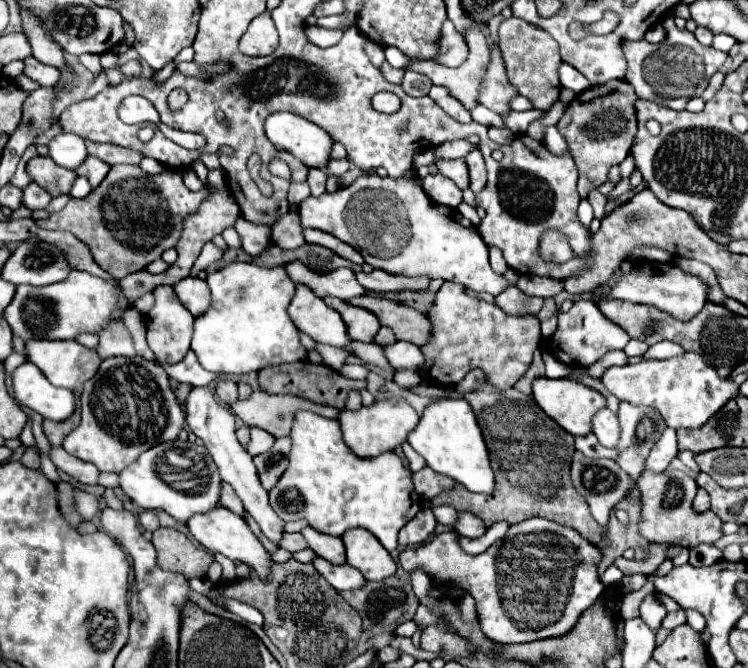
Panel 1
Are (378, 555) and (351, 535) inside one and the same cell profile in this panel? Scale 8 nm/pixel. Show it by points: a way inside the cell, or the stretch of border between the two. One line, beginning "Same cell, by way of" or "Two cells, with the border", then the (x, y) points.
Same cell, by way of (361, 551)

